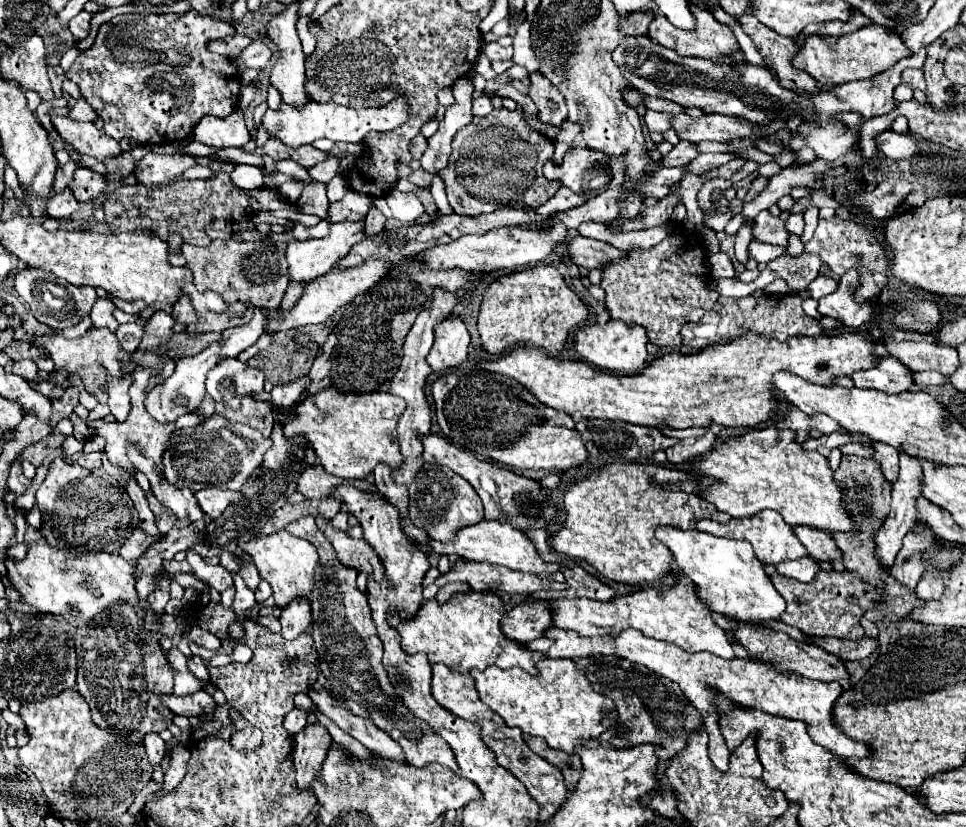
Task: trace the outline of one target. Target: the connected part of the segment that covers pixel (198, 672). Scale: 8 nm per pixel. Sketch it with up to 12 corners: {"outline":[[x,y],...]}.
{"outline":[[189,657],[189,669],[201,681],[209,681],[203,659]]}

